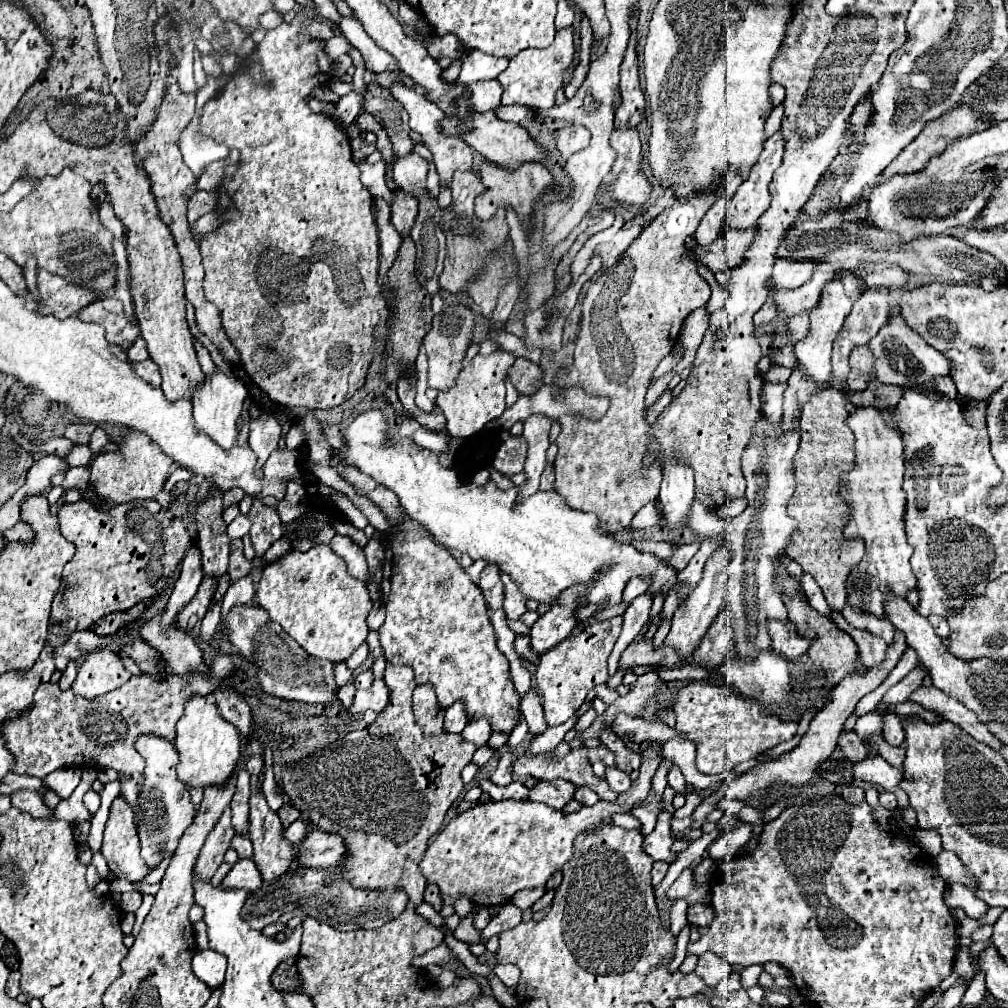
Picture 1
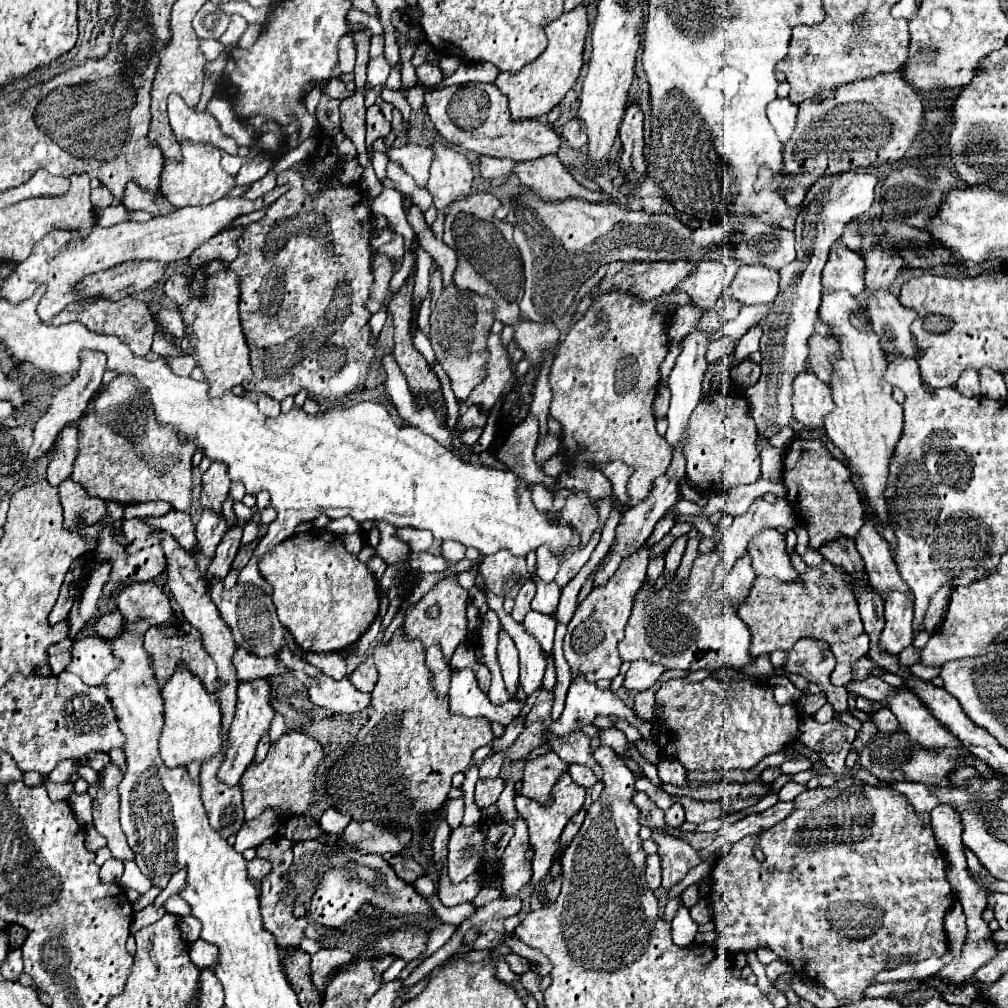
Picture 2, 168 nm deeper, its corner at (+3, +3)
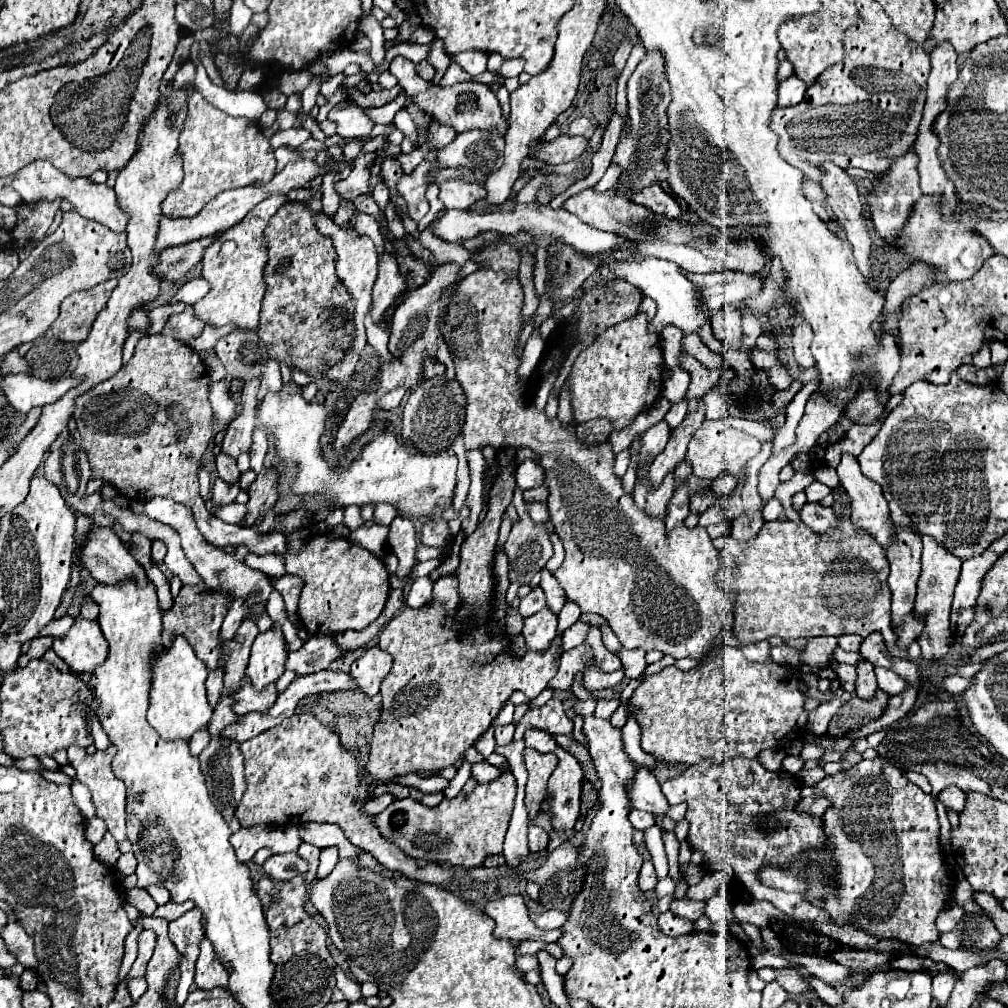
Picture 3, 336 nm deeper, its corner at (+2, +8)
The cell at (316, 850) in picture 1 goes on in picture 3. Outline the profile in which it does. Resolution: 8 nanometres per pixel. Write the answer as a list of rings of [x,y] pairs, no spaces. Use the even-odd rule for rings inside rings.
[[[502,772],[496,780],[478,784],[472,794],[458,794],[452,800],[444,798],[434,808],[422,806],[412,798],[396,800],[376,816],[374,824],[382,830],[384,838],[390,838],[390,842],[398,844],[412,858],[424,858],[434,864],[478,868],[484,864],[486,856],[502,854],[504,836],[514,808],[514,796],[516,780],[512,772]]]

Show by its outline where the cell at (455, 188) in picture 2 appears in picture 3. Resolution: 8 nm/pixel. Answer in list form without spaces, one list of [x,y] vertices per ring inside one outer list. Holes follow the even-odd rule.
[[[448,180],[440,184],[440,196],[438,196],[446,208],[458,208],[468,210],[476,202],[486,198],[486,190],[476,184],[466,184],[460,180]]]

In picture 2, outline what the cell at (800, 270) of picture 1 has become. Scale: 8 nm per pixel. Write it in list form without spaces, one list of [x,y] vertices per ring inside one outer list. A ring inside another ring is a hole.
[[[761,263],[741,265],[725,291],[743,305],[769,303],[779,295],[779,273]]]

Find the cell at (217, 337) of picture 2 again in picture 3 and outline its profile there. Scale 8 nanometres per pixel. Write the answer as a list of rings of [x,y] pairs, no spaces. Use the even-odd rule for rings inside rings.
[[[274,194],[268,196],[264,202],[260,202],[238,226],[228,228],[218,236],[218,240],[206,248],[202,258],[202,278],[212,284],[212,292],[194,306],[196,314],[212,326],[224,326],[224,324],[236,324],[238,330],[256,330],[258,318],[260,318],[260,306],[266,292],[264,282],[264,266],[268,260],[268,242],[262,236],[270,218],[286,204],[290,202],[286,194]]]

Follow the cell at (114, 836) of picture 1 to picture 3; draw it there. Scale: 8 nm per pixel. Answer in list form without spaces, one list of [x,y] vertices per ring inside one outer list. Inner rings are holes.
[[[70,746],[68,750],[68,764],[76,770],[76,778],[80,782],[84,782],[90,792],[92,792],[92,802],[94,802],[94,808],[96,808],[96,816],[102,818],[110,830],[110,834],[116,838],[116,842],[124,840],[126,836],[126,830],[124,830],[124,808],[126,808],[126,786],[124,782],[114,776],[112,772],[112,758],[114,758],[116,750],[114,746],[106,748],[104,752],[94,752],[94,754],[88,754],[84,748],[78,748],[78,746]]]

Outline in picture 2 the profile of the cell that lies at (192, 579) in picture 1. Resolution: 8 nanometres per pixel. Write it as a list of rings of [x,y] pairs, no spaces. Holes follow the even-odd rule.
[[[203,511],[201,521],[195,527],[195,537],[197,537],[197,545],[191,551],[191,557],[195,559],[195,565],[199,569],[199,573],[203,573],[217,549],[217,543],[223,539],[227,531],[225,519],[221,515],[209,515],[209,511]]]

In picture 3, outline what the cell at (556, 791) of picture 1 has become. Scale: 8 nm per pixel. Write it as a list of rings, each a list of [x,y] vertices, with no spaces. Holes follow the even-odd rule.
[[[532,748],[524,750],[524,764],[528,770],[528,784],[526,784],[526,806],[532,814],[538,814],[540,800],[546,794],[546,782],[556,768],[556,756],[552,752],[540,754]]]

